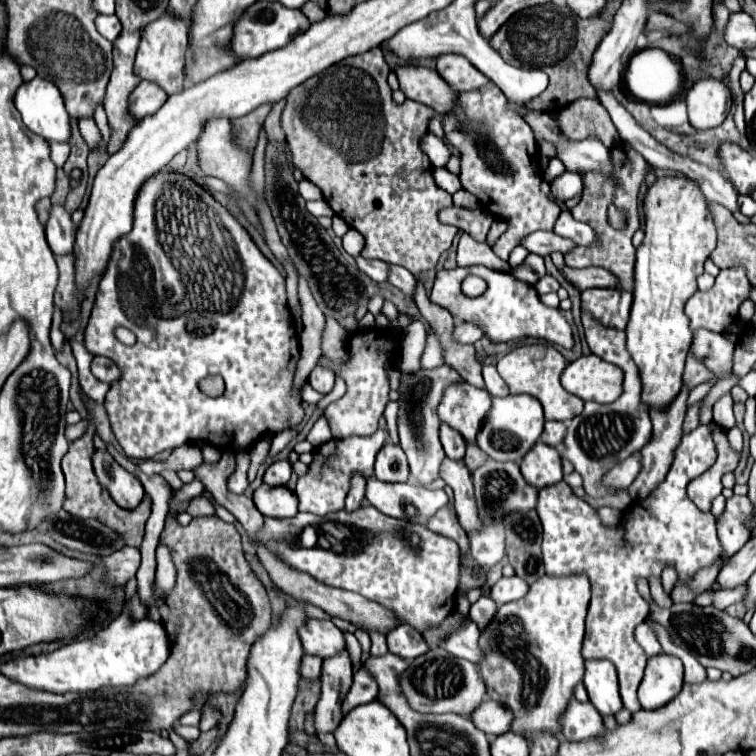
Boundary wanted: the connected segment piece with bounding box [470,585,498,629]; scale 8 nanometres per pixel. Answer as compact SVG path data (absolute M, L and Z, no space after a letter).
M486 585L482 587L482 593L484 595L470 607L470 617L478 623L480 629L484 629L484 625L488 625L488 621L494 617L496 609L498 609L498 605L490 599L490 589Z

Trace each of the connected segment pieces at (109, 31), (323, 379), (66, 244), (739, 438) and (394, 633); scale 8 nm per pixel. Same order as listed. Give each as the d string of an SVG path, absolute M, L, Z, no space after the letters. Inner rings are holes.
M98 15L96 17L96 29L106 37L108 41L114 41L120 35L120 21L116 15Z
M316 365L308 377L308 383L320 391L320 393L330 393L332 387L334 387L334 371L326 365Z
M56 205L50 209L50 219L46 223L46 239L54 255L70 255L74 249L76 225L64 207Z
M733 427L732 429L728 430L727 438L731 445L731 447L741 452L743 448L743 433L738 427Z
M398 625L396 629L392 629L388 633L386 639L388 639L388 651L406 661L416 659L430 649L426 639L422 637L422 633L412 629L410 625Z

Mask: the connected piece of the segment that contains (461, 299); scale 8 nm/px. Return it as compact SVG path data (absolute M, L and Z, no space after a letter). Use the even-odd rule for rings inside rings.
M472 265L472 267L456 267L452 271L438 271L436 281L430 293L430 301L448 309L454 317L454 323L474 323L476 327L482 329L484 337L492 343L510 343L518 339L540 339L548 341L554 345L562 345L564 349L574 347L574 337L572 337L572 327L562 315L560 309L546 307L536 289L520 279L516 279L512 273L506 271L494 271L484 265ZM464 275L478 275L488 283L488 289L480 297L466 297L460 289L460 283Z

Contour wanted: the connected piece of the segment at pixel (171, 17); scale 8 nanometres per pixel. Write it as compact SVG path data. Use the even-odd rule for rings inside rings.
M166 11L156 21L142 29L142 39L136 55L136 73L142 79L156 81L166 93L182 91L184 87L184 53L188 49L188 21Z

